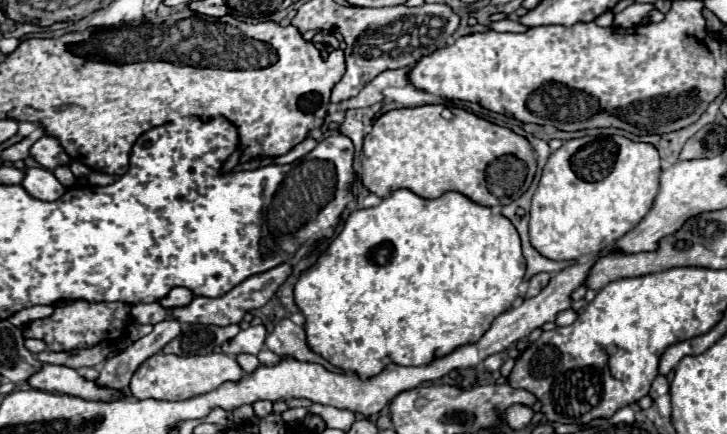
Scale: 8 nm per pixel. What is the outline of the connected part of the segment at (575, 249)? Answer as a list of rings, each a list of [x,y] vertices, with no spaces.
[[[604,128],[604,134],[582,136],[566,140],[556,152],[550,154],[542,170],[542,178],[532,196],[530,208],[530,242],[546,258],[552,260],[578,260],[586,254],[600,254],[606,246],[614,244],[630,232],[652,208],[658,192],[660,156],[648,142],[634,142],[616,128]]]

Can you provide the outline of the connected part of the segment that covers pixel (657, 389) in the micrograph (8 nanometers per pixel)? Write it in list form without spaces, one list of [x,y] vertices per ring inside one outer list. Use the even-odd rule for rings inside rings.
[[[656,376],[654,378],[654,382],[652,382],[652,388],[650,388],[650,392],[648,392],[648,396],[652,398],[652,400],[656,400],[658,396],[662,396],[662,394],[668,394],[668,380],[664,378],[664,376]]]

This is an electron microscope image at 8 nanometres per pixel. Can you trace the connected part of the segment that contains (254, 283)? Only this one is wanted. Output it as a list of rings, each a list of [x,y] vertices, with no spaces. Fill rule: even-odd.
[[[280,264],[278,268],[272,268],[268,272],[254,274],[250,278],[246,278],[244,282],[240,282],[236,288],[226,292],[224,296],[218,296],[218,298],[196,296],[186,308],[172,308],[170,314],[172,314],[174,320],[188,322],[188,324],[216,324],[216,326],[238,324],[246,312],[262,308],[270,300],[270,296],[278,290],[278,286],[288,278],[288,274],[290,274],[290,266],[288,264]]]

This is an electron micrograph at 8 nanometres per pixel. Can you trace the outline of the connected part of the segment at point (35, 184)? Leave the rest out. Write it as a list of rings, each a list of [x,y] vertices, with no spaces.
[[[40,166],[24,170],[22,186],[28,190],[30,196],[34,196],[38,200],[46,200],[46,202],[58,200],[66,190],[50,170],[40,168]]]

